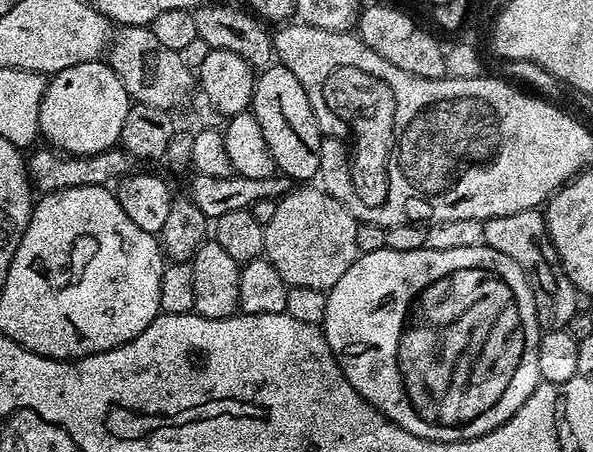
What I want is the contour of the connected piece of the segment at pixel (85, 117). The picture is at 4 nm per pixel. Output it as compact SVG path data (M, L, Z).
M97 61L94 63L83 63L82 65L74 65L70 69L62 69L56 75L51 76L47 80L44 96L42 97L42 103L40 105L40 124L38 126L39 134L42 139L45 139L49 148L55 149L57 152L63 153L68 157L79 157L81 155L97 155L103 151L113 150L119 144L120 134L122 133L122 125L126 121L126 113L130 106L130 100L126 89L122 89L122 81L118 81L118 77L112 69L107 65L107 62Z

